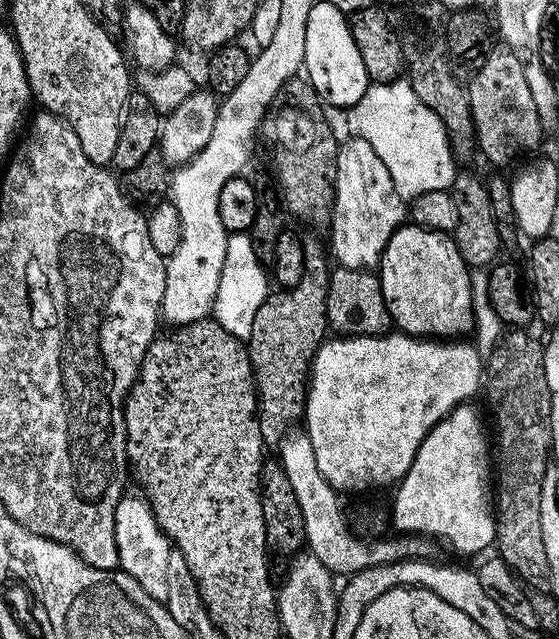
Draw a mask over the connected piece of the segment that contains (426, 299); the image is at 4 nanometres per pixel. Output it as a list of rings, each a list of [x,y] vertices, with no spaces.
[[[405,222],[386,242],[386,250],[378,265],[386,310],[390,310],[393,325],[406,336],[421,338],[464,338],[473,331],[471,304],[471,271],[460,252],[460,245],[449,233],[435,232],[411,222]]]

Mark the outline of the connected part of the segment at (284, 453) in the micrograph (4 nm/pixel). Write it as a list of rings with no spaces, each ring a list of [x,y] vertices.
[[[296,426],[285,432],[278,445],[278,451],[280,464],[286,470],[286,478],[290,478],[294,494],[298,498],[298,507],[302,510],[307,551],[316,556],[319,562],[326,566],[326,570],[337,577],[348,578],[355,573],[368,572],[384,566],[380,564],[396,566],[401,562],[408,562],[404,560],[416,562],[421,559],[419,556],[431,554],[433,541],[415,534],[392,534],[381,539],[362,539],[353,535],[349,527],[349,517],[344,508],[340,509],[341,497],[336,489],[330,486],[330,482],[322,478],[322,470],[318,470],[318,461],[314,458],[314,446],[310,446],[310,438],[303,427]]]

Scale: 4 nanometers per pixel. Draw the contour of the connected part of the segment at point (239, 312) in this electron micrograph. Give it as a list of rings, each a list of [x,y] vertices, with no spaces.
[[[234,232],[229,235],[226,246],[226,262],[222,262],[222,278],[218,278],[218,290],[212,303],[211,315],[227,332],[239,340],[247,341],[254,326],[254,314],[258,306],[270,295],[270,276],[265,265],[258,258],[256,244],[248,232]]]

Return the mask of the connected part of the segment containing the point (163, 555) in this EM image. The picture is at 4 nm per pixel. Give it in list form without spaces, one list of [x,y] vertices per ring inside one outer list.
[[[125,494],[114,514],[114,538],[118,542],[119,571],[125,572],[150,598],[163,602],[166,598],[166,577],[170,570],[170,554],[174,545],[160,529],[152,506],[143,495]]]

